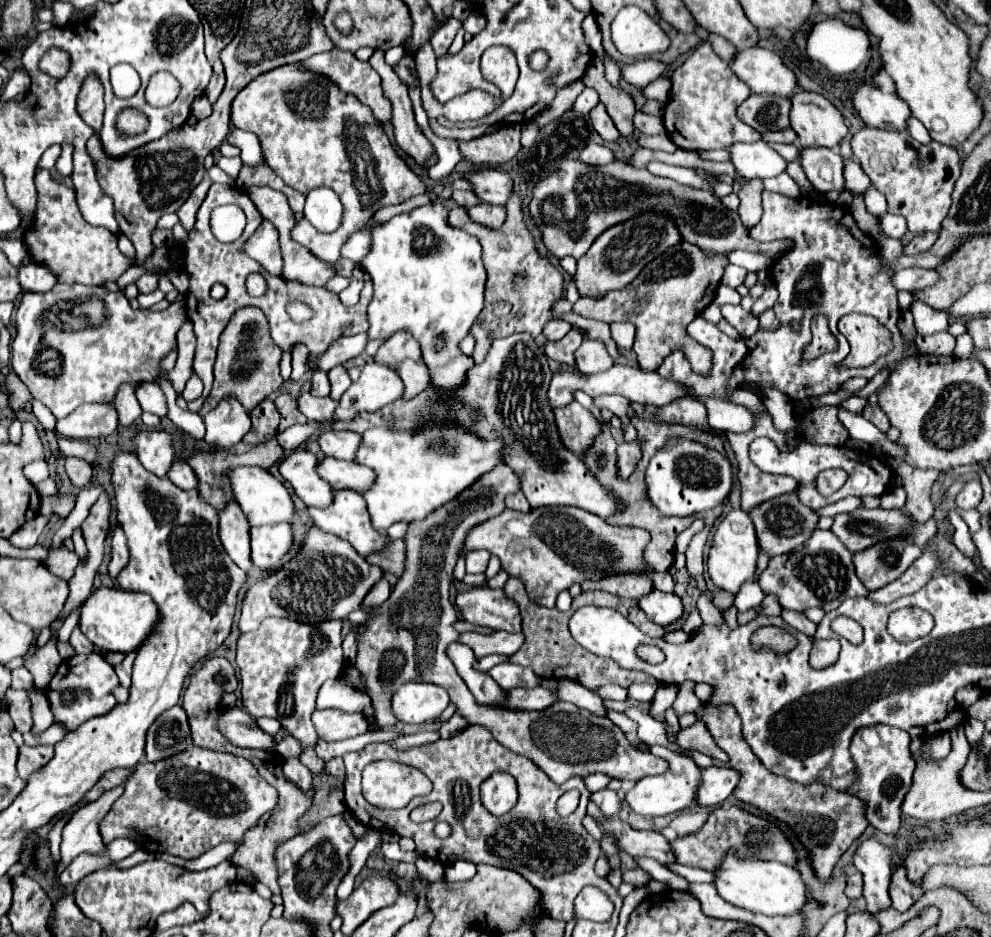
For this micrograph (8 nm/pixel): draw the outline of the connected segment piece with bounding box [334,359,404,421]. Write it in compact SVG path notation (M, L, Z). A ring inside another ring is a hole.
M366 359L360 379L340 397L334 421L352 419L362 411L376 411L404 395L404 383L394 369L388 369L374 359Z

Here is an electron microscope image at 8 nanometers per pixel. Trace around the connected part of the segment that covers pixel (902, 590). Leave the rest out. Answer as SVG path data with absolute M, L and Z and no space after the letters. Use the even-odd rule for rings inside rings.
M924 549L922 557L918 557L904 573L902 577L898 577L896 581L888 583L882 589L876 589L868 595L870 601L876 601L878 605L888 605L892 601L896 601L898 597L906 595L906 593L914 593L918 589L922 589L930 577L932 571L938 567L938 561L934 559L934 551L932 549Z

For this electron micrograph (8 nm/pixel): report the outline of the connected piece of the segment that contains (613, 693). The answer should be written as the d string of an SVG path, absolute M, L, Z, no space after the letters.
M608 685L606 689L602 687L600 691L596 691L600 697L606 697L606 699L612 699L612 701L628 701L630 695L626 689L618 687L618 685Z

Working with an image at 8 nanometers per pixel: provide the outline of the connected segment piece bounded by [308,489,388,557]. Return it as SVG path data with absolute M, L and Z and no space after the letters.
M338 489L338 491L334 491L334 499L332 499L332 505L328 505L328 509L308 507L308 513L310 513L310 517L312 517L312 521L314 521L314 525L318 529L346 539L362 557L366 557L372 551L382 549L382 545L388 541L388 537L384 537L378 531L374 531L362 495L352 491L352 489Z

